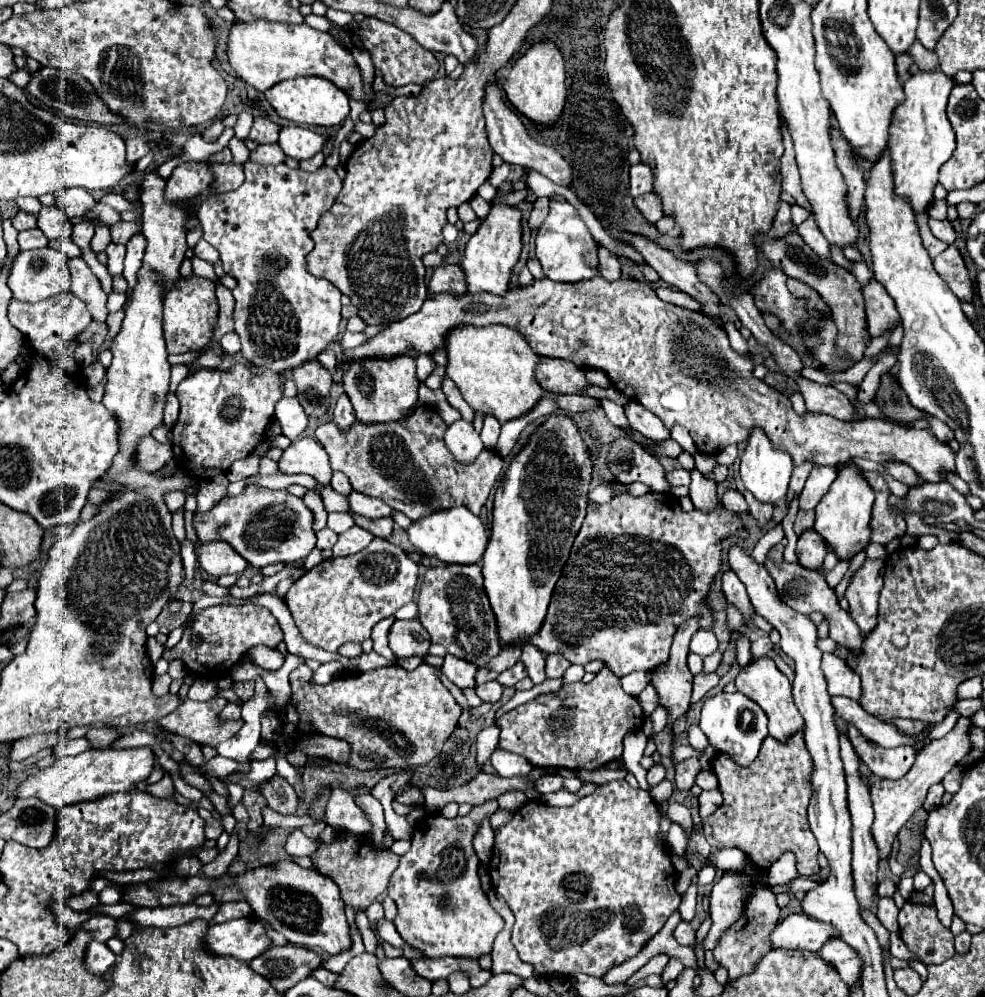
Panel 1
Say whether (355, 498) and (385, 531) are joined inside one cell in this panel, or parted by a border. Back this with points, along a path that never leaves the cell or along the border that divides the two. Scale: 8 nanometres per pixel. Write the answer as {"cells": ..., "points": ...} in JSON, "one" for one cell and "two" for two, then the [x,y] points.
{"cells":"two","points":[[352,512],[362,515],[363,517],[366,517],[370,520],[384,519],[387,517],[392,518]]}

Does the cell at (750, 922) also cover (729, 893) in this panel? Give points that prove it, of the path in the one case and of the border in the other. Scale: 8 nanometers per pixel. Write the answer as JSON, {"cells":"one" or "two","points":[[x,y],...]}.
{"cells":"two","points":[[713,951],[719,946],[725,931],[730,929],[743,916],[747,895],[749,895],[751,885],[753,884]]}

